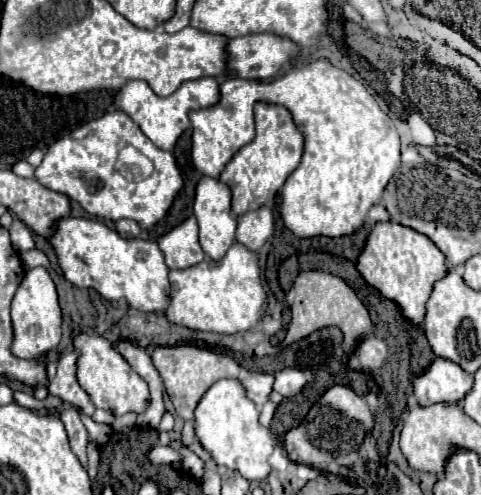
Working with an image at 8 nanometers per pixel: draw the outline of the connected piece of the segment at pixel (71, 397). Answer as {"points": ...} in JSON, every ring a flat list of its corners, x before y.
{"points":[[76,351,64,353,60,357,56,377,48,385,48,393,64,399,66,403,82,409,83,413,92,417,94,414,94,405,92,405,88,393,76,381,76,359,78,359]]}

